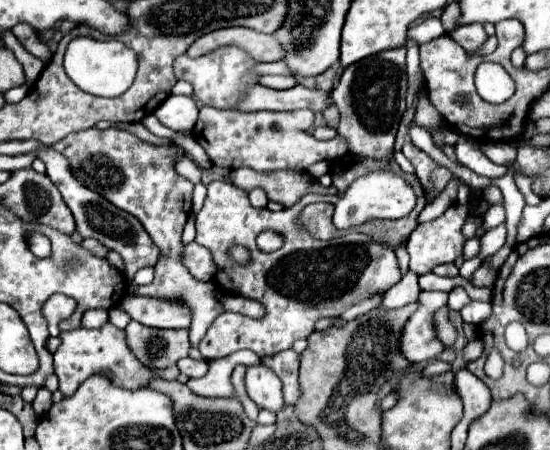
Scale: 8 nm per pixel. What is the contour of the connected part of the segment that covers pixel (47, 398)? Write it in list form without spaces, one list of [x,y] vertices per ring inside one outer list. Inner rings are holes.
[[[40,388],[38,396],[36,396],[34,404],[32,404],[34,412],[36,414],[44,414],[44,412],[48,412],[50,406],[52,406],[52,394],[50,394],[50,390],[48,388]]]

